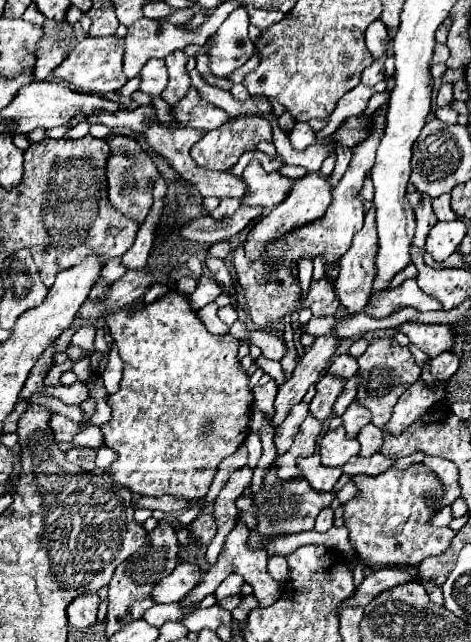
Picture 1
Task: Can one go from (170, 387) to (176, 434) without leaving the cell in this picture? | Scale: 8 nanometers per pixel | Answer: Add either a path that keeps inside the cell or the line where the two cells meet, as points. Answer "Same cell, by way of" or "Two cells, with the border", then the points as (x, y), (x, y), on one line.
Same cell, by way of (171, 411)

